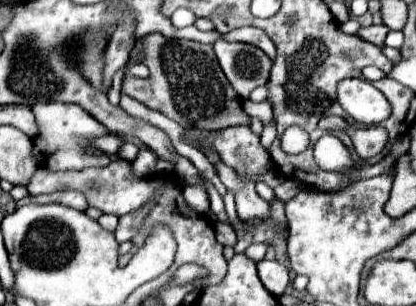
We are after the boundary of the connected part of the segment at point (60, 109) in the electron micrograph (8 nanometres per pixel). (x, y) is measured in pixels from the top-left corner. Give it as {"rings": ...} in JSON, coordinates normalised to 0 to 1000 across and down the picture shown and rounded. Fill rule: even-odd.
{"rings":[[[91,337],[77,350],[77,363],[96,408],[96,441],[82,454],[82,513],[101,546],[115,546],[125,559],[144,559],[144,552],[192,559],[192,552],[219,546],[219,539],[221,546],[255,546],[269,526],[260,507],[250,507],[250,513],[207,507],[202,487],[212,474],[183,467],[183,461],[202,461],[202,448],[231,448],[231,441],[255,435],[255,415],[245,402],[236,402],[221,376],[212,376],[202,356],[192,356],[188,343]]]}

